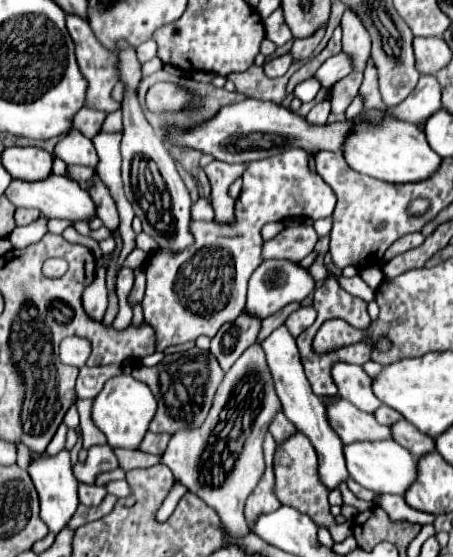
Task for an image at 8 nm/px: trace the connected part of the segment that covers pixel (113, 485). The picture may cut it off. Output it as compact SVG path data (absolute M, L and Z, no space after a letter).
M112 480L112 482L106 482L104 488L106 488L108 494L114 494L114 496L118 496L118 498L124 498L126 494L130 494L130 488L128 488L128 482L126 482L126 480Z

